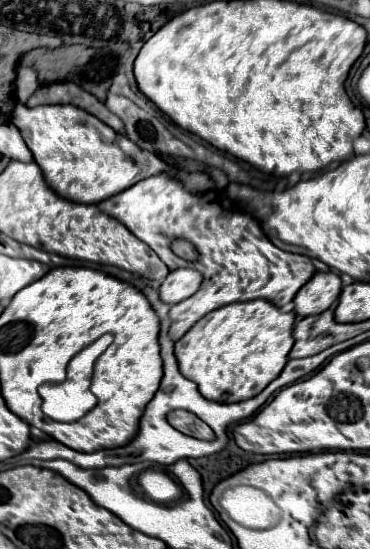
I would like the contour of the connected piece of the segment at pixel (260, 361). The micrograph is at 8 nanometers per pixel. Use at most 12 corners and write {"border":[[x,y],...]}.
{"border":[[266,300],[202,316],[178,342],[204,398],[258,396],[296,314]]}

